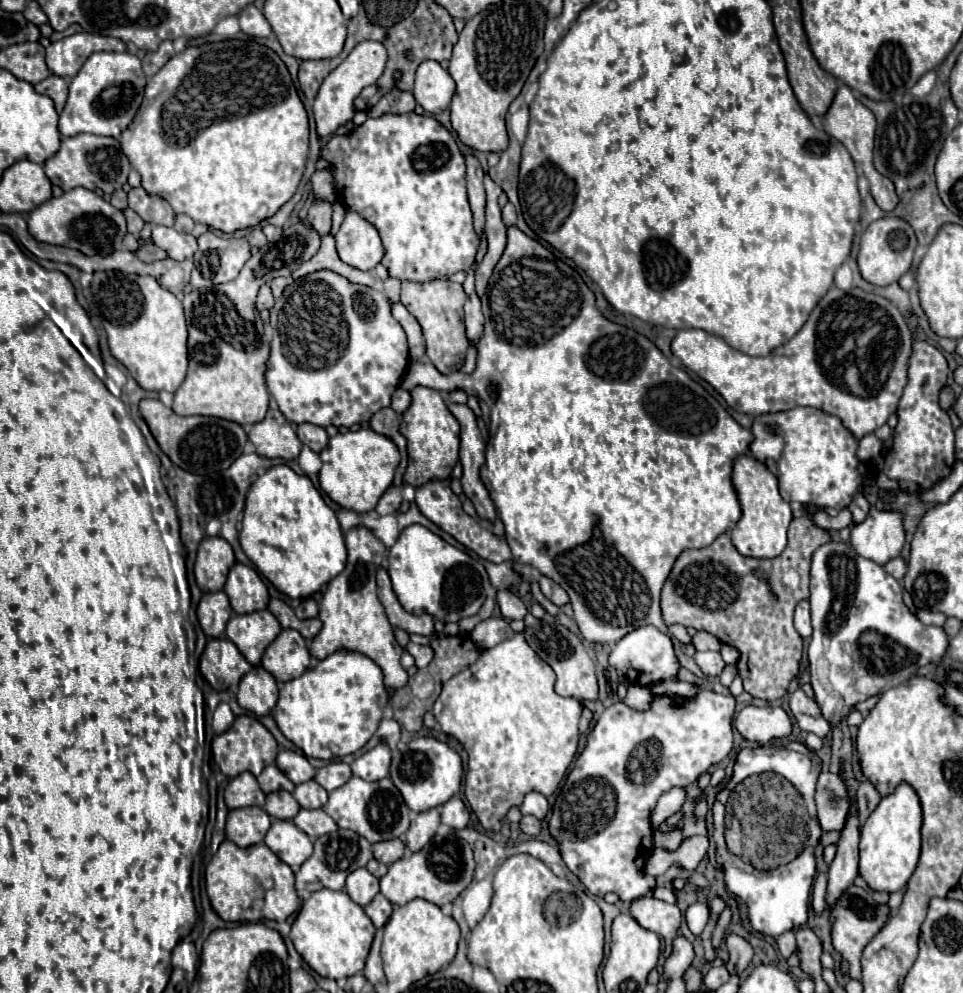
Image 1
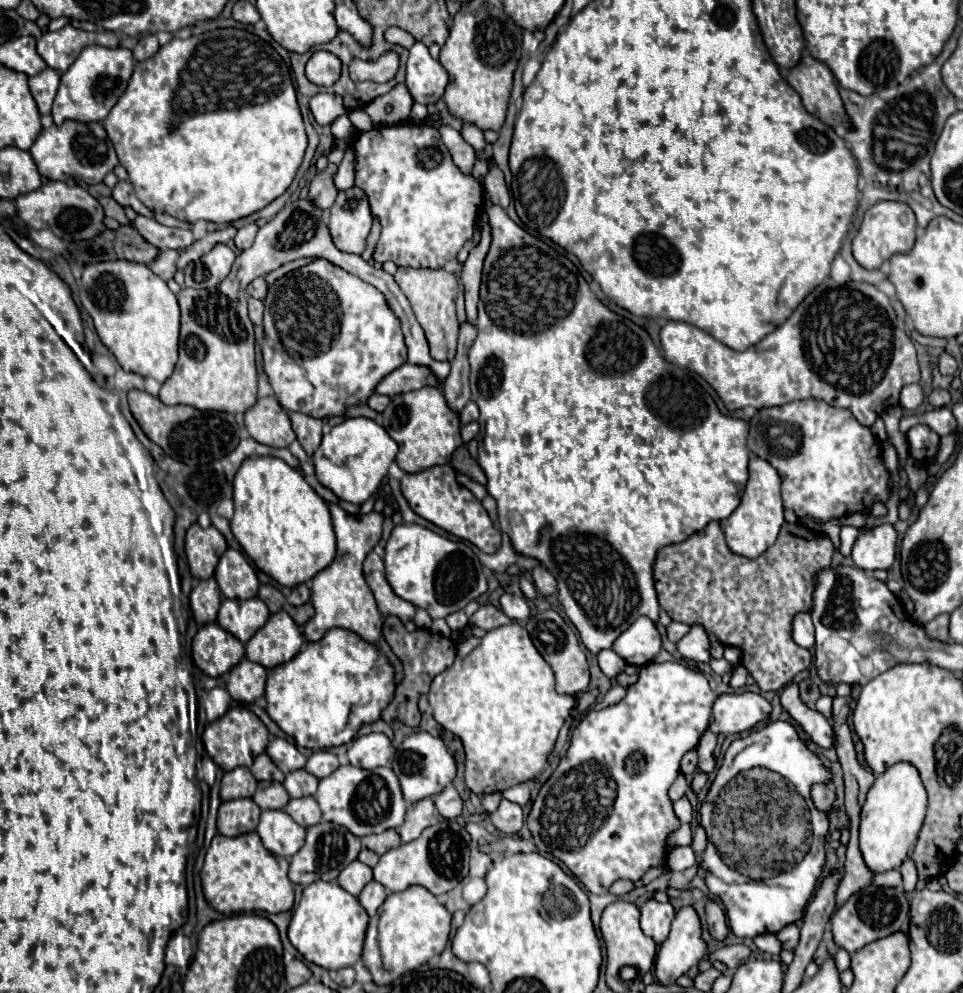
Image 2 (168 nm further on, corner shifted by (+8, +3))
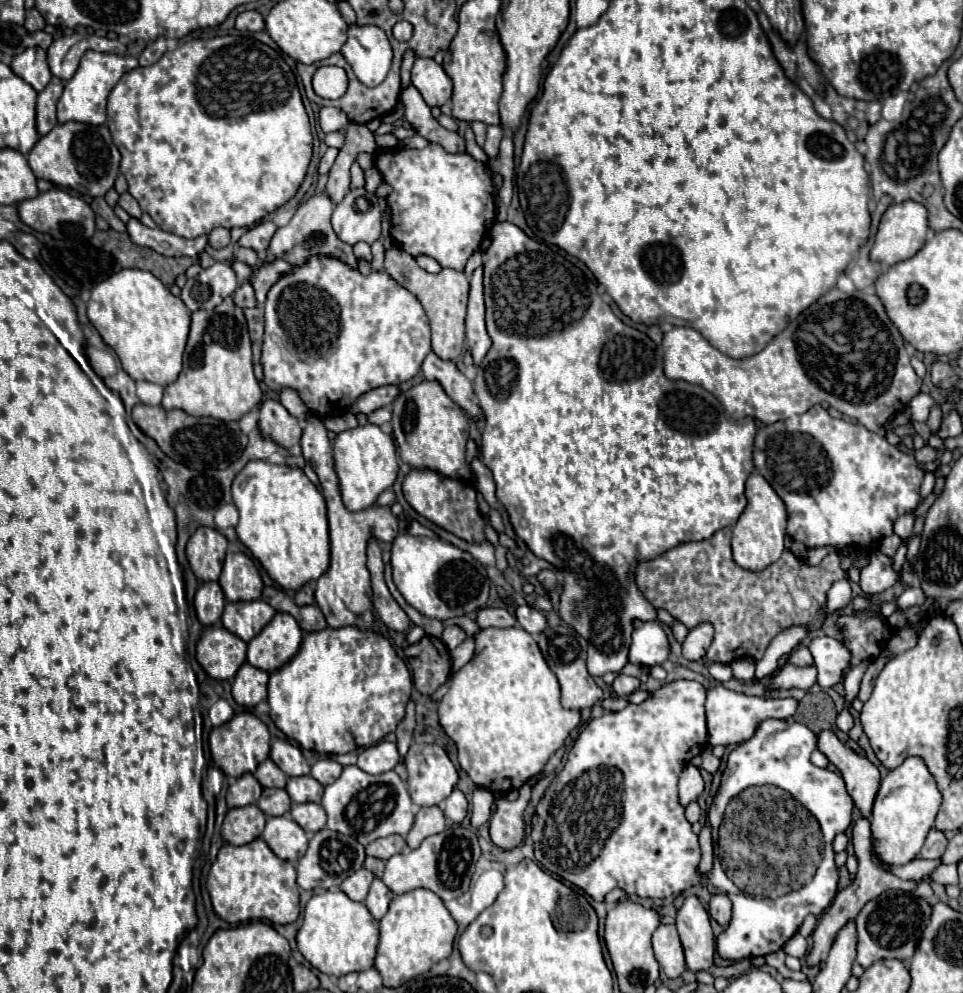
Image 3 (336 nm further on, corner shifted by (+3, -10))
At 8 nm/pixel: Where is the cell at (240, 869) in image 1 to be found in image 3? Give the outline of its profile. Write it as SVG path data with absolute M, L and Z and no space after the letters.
M257 837L253 843L247 843L247 845L235 847L235 845L225 843L219 849L219 855L207 877L207 889L209 889L215 913L227 923L243 923L249 919L267 919L271 923L287 925L287 923L293 923L301 911L299 909L299 887L297 887L295 879L297 879L295 865L291 861L277 857L269 849L269 845L261 837Z

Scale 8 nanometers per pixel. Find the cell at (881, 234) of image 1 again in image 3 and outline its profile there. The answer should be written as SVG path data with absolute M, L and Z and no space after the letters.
M905 201L905 203L891 205L881 217L881 223L879 223L879 229L875 235L875 245L871 249L871 259L887 263L887 265L895 265L899 261L913 257L923 247L927 229L929 229L929 219L927 219L927 211L925 211L925 207L921 207L921 203Z

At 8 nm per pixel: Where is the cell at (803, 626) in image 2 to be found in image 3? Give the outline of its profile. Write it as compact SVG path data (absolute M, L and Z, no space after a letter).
M815 637L809 643L809 651L819 669L817 683L827 689L843 681L843 673L849 669L851 655L849 649L833 637Z

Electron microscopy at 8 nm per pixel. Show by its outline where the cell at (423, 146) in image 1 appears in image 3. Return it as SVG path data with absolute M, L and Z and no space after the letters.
M429 143L425 149L381 149L375 155L375 165L383 181L393 187L393 193L387 197L393 209L391 237L413 257L423 253L433 257L441 267L463 269L467 259L479 251L483 235L487 235L495 223L495 187L489 167L469 153L447 153L437 143Z

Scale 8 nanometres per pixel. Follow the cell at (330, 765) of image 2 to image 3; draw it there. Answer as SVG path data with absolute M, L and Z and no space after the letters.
M319 759L311 767L311 777L315 777L321 785L329 785L341 775L341 769L343 767L337 761L333 761L333 759Z

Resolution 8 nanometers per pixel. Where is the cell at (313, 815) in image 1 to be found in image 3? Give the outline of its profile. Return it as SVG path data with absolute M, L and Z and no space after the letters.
M295 803L291 807L291 817L307 831L317 833L327 823L327 813L319 803Z

